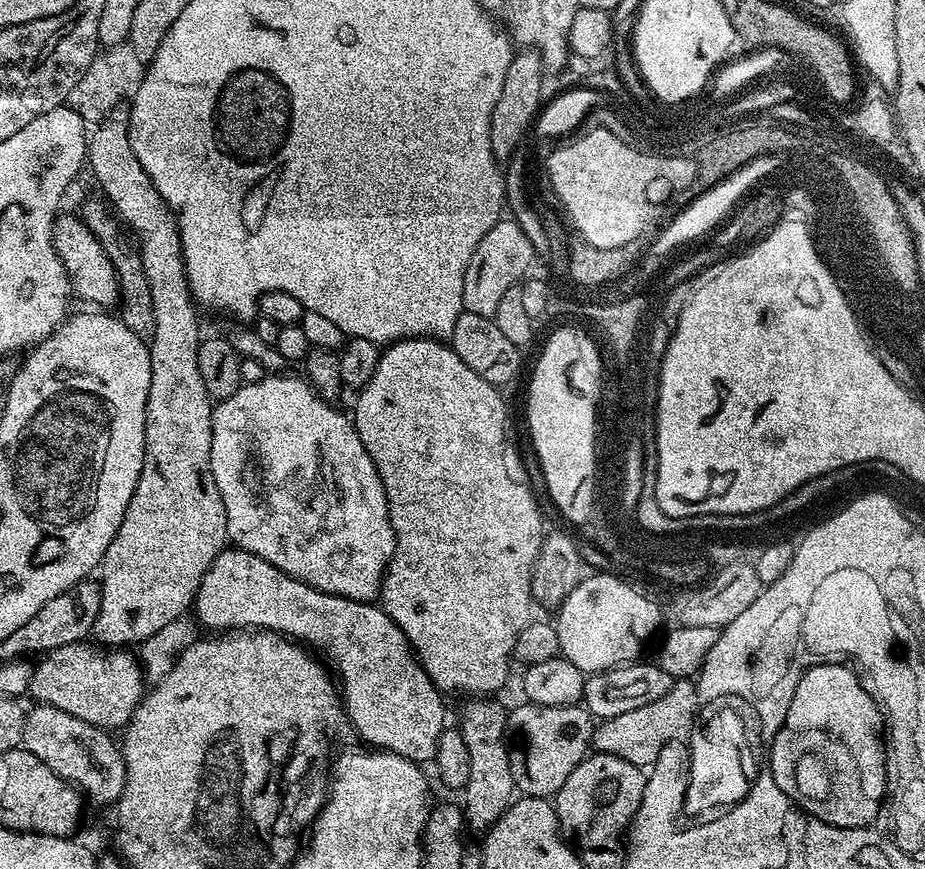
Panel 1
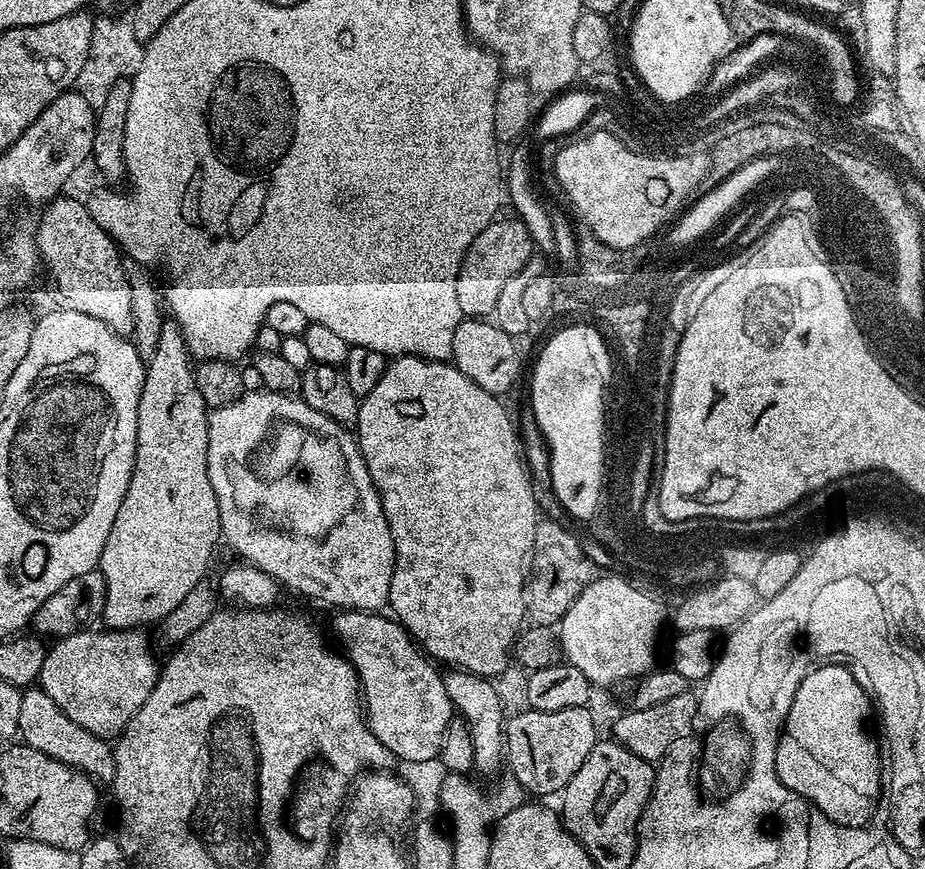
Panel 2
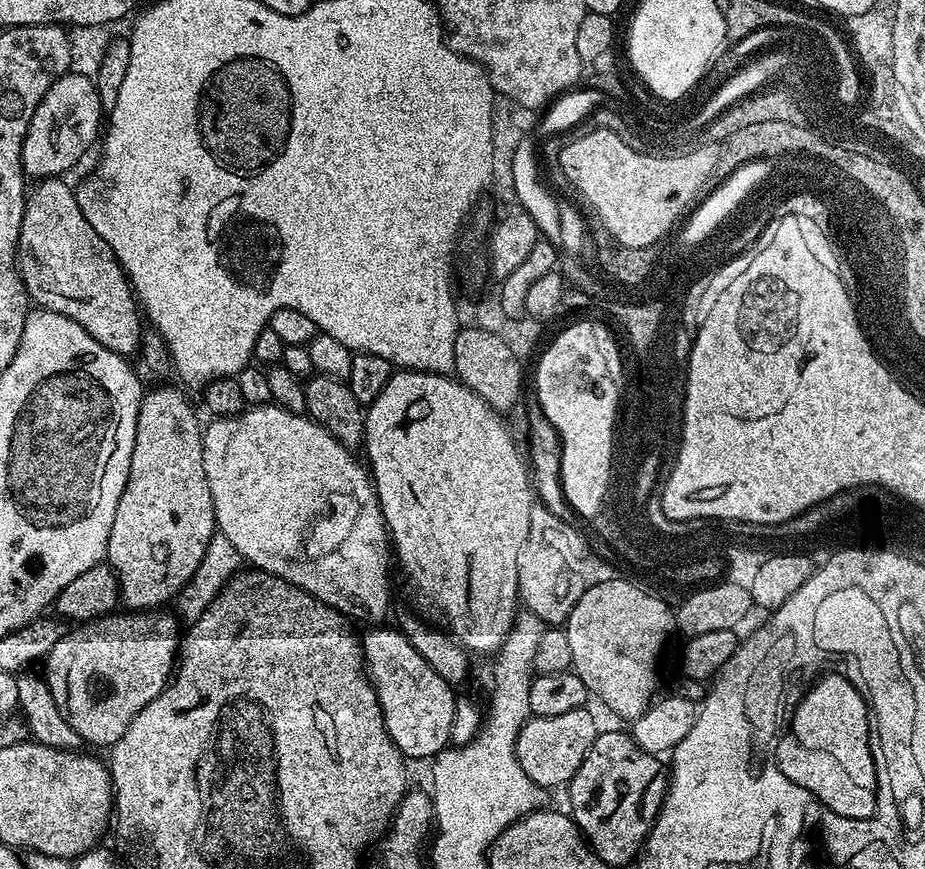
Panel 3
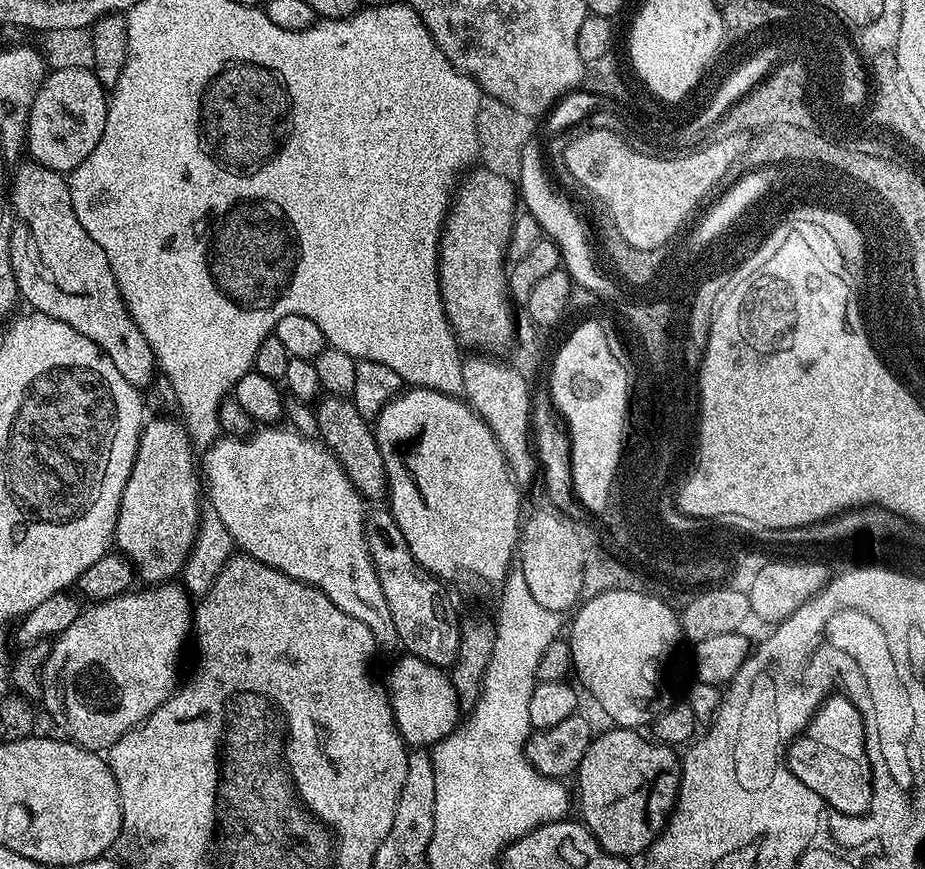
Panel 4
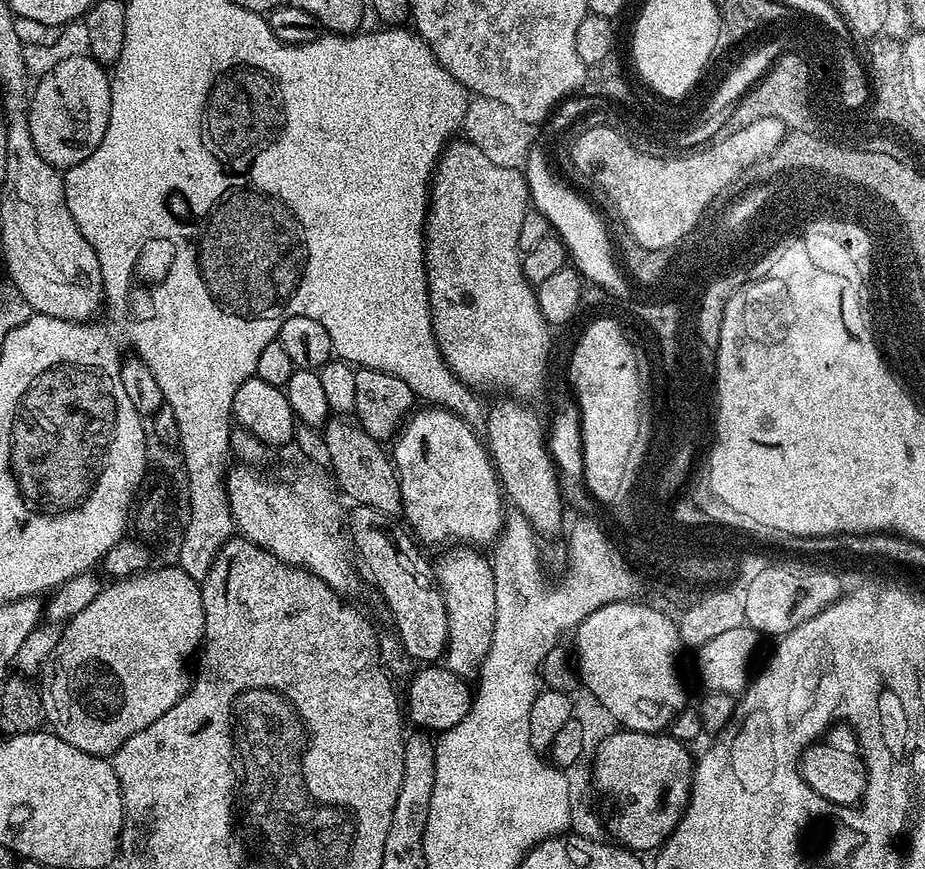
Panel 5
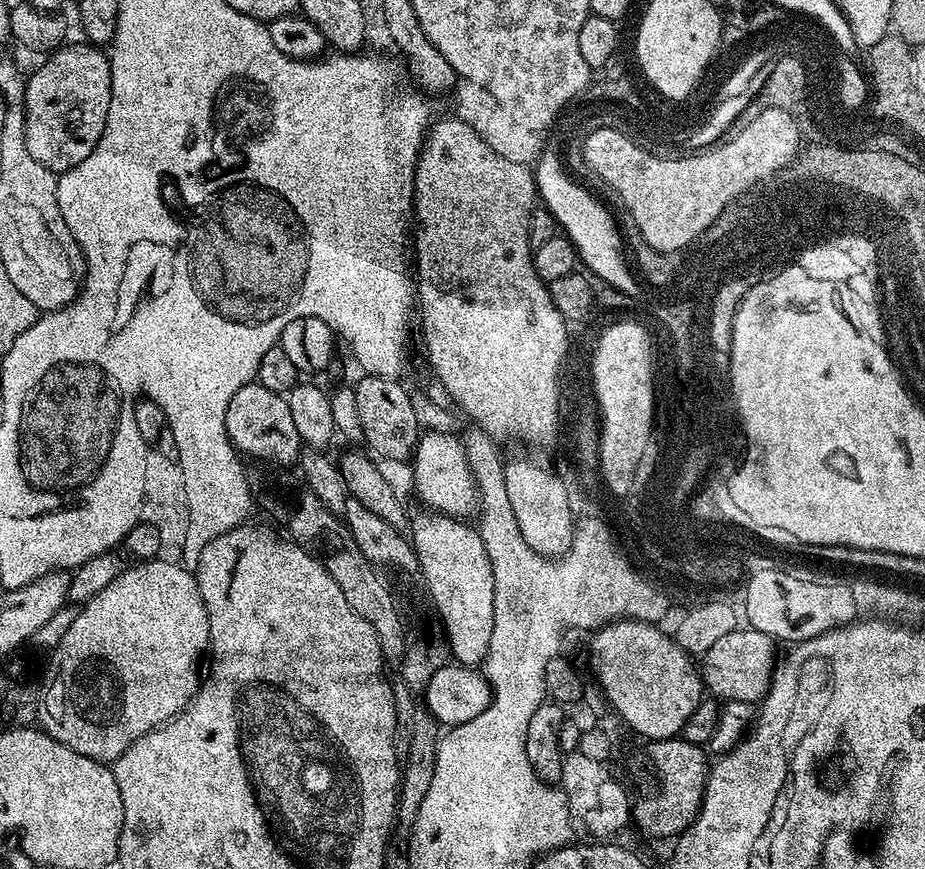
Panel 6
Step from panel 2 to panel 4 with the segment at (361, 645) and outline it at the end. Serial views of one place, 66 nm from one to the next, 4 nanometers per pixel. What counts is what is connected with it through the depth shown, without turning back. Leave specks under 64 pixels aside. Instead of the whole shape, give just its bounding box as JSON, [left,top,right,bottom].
[386,654,461,746]

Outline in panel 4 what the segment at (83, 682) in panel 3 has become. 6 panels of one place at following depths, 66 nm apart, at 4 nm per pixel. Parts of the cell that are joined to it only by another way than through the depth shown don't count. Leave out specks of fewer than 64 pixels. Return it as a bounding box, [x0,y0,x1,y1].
[42,582,194,753]

